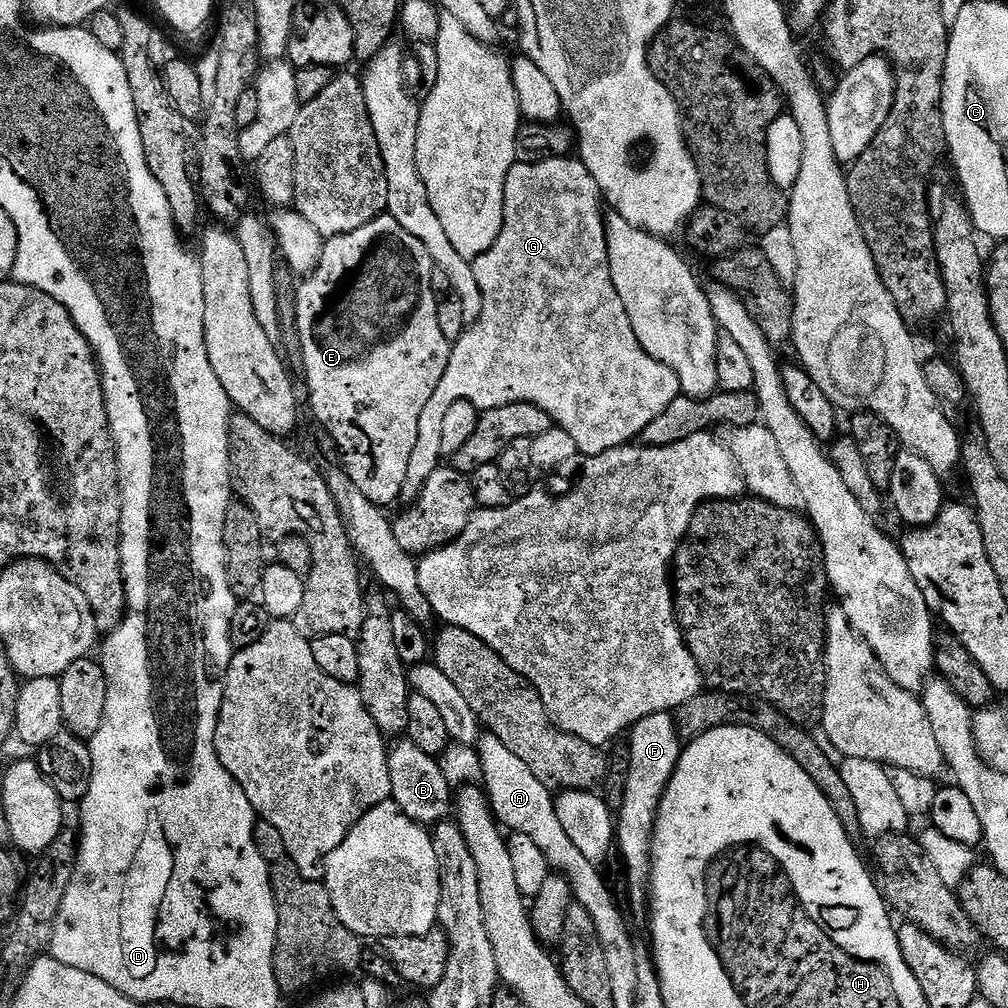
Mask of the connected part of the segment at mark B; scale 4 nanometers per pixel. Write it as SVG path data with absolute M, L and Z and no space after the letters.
M407 738L397 744L400 745L388 753L392 799L418 824L435 826L445 823L454 812L454 790L446 782L446 774L442 774L439 759L426 754L426 750L418 750L418 746L414 746Z

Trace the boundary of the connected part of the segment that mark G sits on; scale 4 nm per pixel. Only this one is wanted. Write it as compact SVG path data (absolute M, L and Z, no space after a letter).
M554 156L551 158L536 158L532 164L517 162L510 170L504 187L504 221L502 222L502 234L477 260L472 261L474 278L478 278L478 290L482 290L482 314L472 324L465 327L460 339L452 344L450 362L446 366L446 374L442 374L442 382L438 382L438 390L434 390L430 402L422 409L422 418L418 418L418 443L414 445L414 451L410 453L410 467L406 470L406 482L402 482L400 500L411 502L418 498L422 486L426 486L426 478L434 474L434 470L441 467L442 457L442 422L446 419L446 410L454 406L454 402L468 400L475 408L497 408L507 404L526 402L546 410L550 414L555 427L566 430L570 438L574 438L574 446L581 457L597 456L611 448L621 448L623 444L631 444L674 402L676 396L681 395L678 374L670 370L662 362L650 358L646 350L642 350L642 342L634 334L634 326L630 326L630 318L626 318L626 306L622 306L622 298L618 298L618 290L614 290L614 278L610 278L610 258L606 250L606 208L602 203L602 193L598 182L586 170L586 166L578 158L568 156Z

